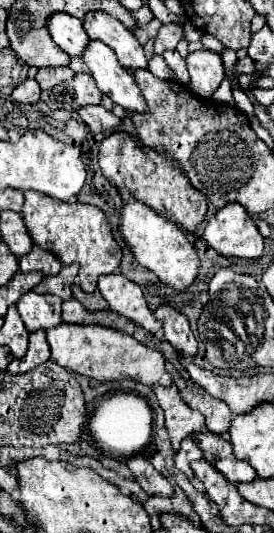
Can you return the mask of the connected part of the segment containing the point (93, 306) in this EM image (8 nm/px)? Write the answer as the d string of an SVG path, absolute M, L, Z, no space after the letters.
M72 286L72 292L74 292L74 298L78 302L82 302L88 310L106 310L108 308L108 302L102 298L102 294L96 290L96 292L84 292L80 286Z

